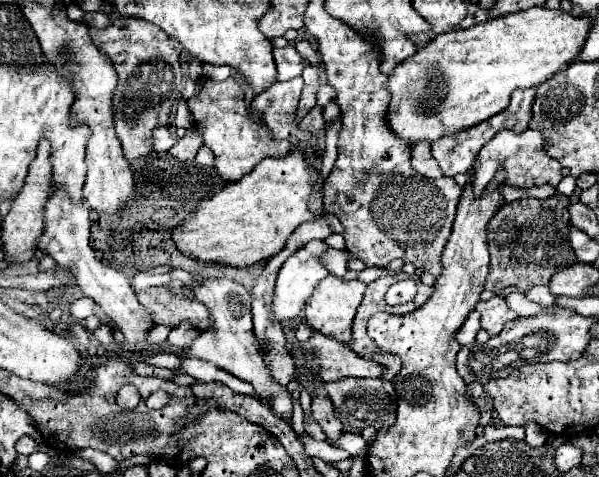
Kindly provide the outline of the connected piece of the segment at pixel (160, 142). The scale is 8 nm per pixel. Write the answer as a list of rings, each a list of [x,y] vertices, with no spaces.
[[[168,128],[154,130],[154,150],[156,152],[168,152],[176,142],[178,142],[178,136],[172,134]]]

